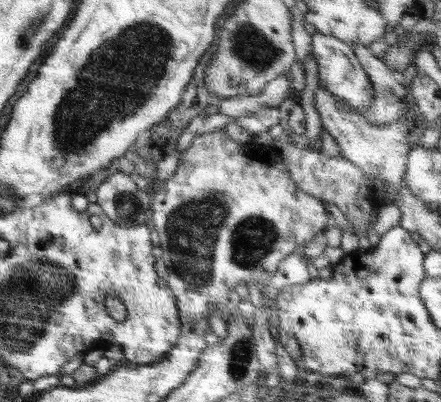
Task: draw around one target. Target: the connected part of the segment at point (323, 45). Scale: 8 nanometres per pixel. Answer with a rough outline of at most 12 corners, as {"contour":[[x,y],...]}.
{"contour":[[316,33],[319,83],[351,112],[371,117],[375,89],[354,49]]}

